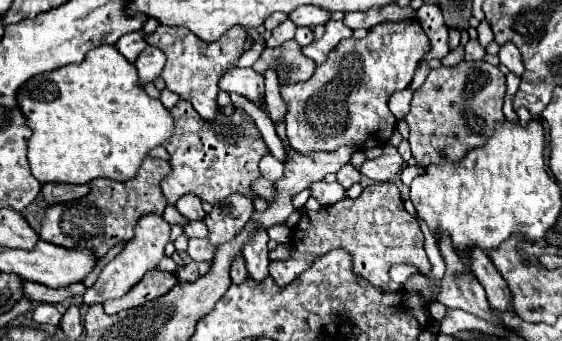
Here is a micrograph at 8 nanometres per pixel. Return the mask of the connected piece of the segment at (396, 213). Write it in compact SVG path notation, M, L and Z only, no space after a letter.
M379 182L367 186L357 200L341 200L333 206L323 206L319 212L307 212L301 208L301 220L293 234L293 256L289 260L271 262L269 274L279 286L287 286L307 266L333 248L345 248L353 256L355 274L371 282L373 286L387 284L391 266L407 264L419 268L421 274L431 274L431 262L425 252L425 236L419 222L409 214L399 196L399 188L393 182Z

